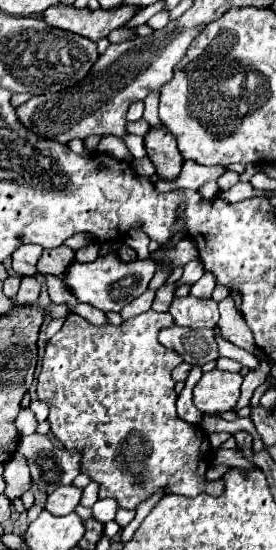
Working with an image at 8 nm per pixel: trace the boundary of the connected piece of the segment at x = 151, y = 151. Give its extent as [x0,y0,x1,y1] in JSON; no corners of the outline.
[144,126,182,180]

